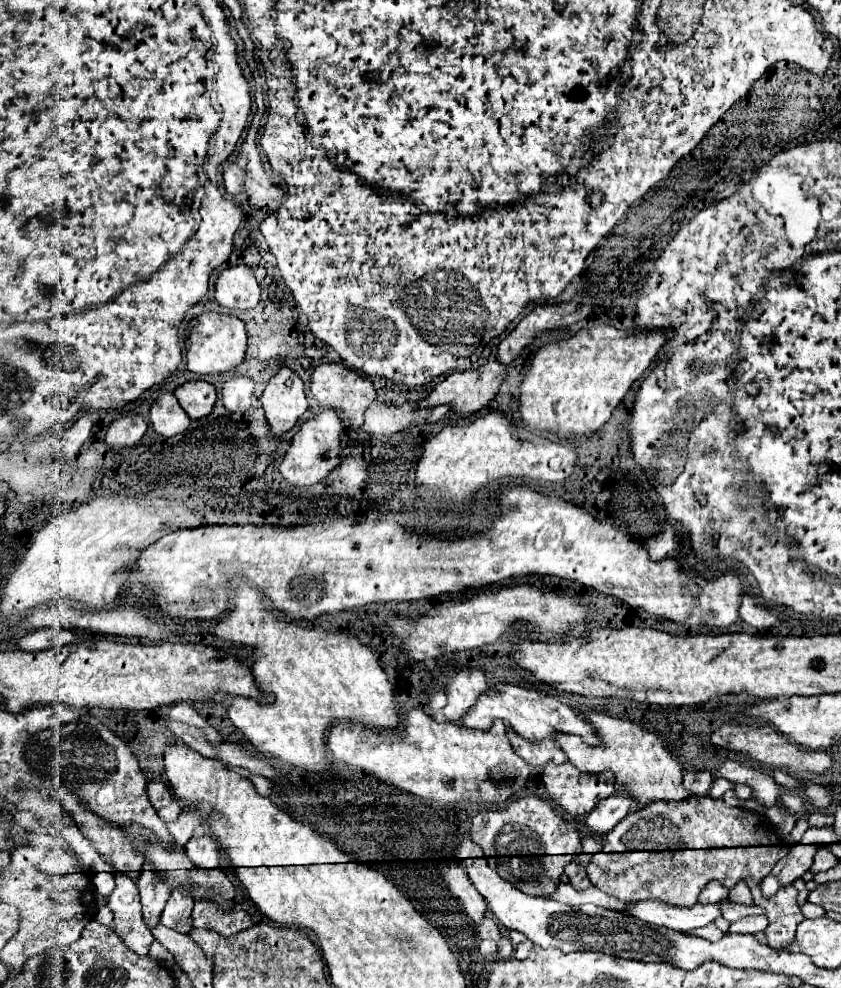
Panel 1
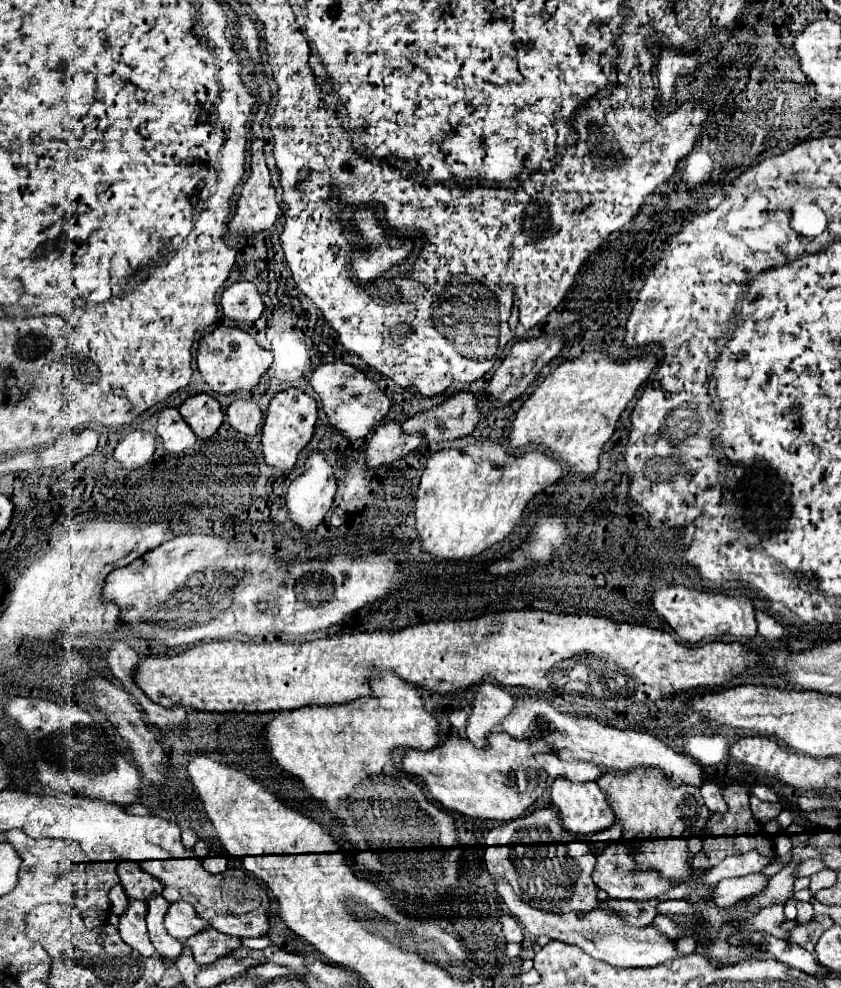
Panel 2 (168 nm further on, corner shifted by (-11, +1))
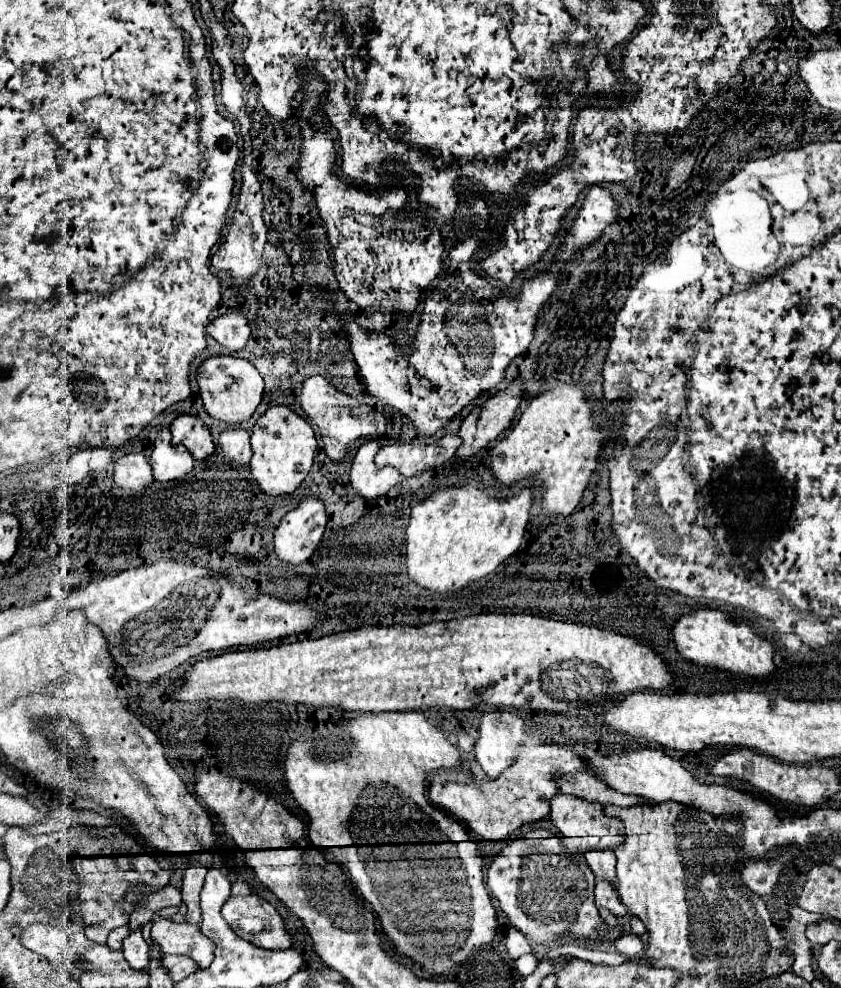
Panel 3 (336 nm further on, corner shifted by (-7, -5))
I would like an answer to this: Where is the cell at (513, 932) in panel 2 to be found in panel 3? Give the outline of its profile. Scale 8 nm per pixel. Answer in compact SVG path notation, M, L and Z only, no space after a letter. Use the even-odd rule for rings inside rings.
M517 931L517 935L505 935L505 945L507 945L507 951L509 951L511 959L517 959L517 957L531 951L529 941L521 931Z

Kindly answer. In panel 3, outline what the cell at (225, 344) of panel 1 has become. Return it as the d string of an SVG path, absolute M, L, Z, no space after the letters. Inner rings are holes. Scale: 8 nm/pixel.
M219 355L205 359L197 369L197 385L199 395L203 399L205 411L229 425L239 425L241 421L249 419L263 397L263 377L255 369L255 365L247 359L237 359L231 355Z

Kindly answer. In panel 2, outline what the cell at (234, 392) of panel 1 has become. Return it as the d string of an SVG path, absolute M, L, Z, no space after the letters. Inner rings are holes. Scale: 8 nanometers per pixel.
M233 401L231 407L227 409L227 423L247 435L247 437L253 437L259 433L259 427L261 427L261 421L263 421L263 415L259 411L259 405L255 401Z

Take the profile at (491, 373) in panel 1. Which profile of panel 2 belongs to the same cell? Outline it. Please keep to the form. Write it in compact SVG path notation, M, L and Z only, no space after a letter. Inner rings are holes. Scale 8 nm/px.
M455 393L447 403L403 421L401 431L405 435L419 433L429 443L465 437L475 429L479 421L481 409L477 407L477 403L479 399L471 393Z

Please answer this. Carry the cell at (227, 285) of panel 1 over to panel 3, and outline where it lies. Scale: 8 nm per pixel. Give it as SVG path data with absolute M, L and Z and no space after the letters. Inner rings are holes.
M235 307L225 311L223 315L217 315L209 323L207 333L229 351L239 351L245 347L247 339L251 337L251 327L247 317L241 313L241 309Z

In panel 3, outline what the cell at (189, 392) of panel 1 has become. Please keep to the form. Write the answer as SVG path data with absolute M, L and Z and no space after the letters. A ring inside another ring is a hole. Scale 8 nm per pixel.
M179 415L171 423L171 435L173 443L181 443L187 447L187 451L197 459L203 461L215 451L215 445L211 441L209 427L197 417L197 415Z

